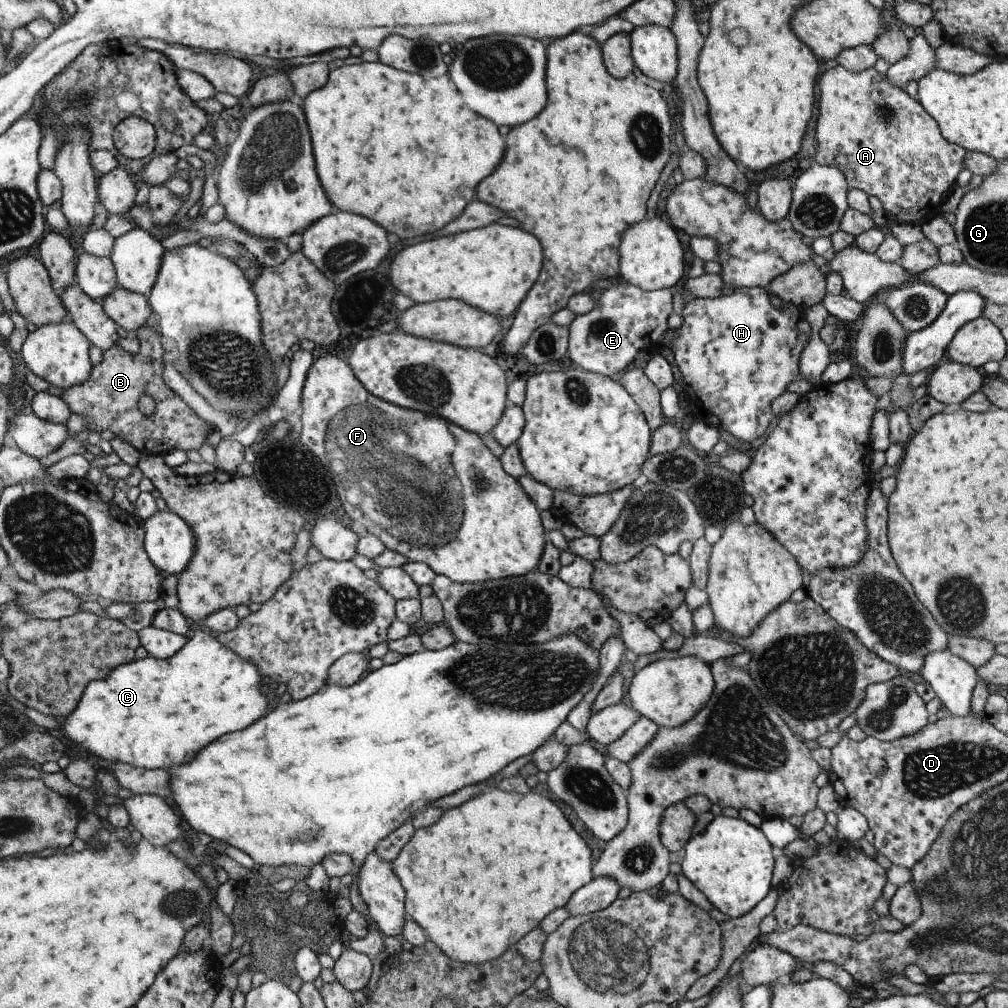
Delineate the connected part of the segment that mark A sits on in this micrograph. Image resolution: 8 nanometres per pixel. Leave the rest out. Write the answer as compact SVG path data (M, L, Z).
M842 65L832 68L819 76L817 80L820 88L820 115L818 116L816 134L818 134L818 152L814 157L814 162L819 165L832 165L838 167L847 178L850 189L862 189L870 195L876 196L882 203L888 217L900 223L910 223L912 226L922 226L927 220L933 219L938 214L942 214L942 204L944 204L944 192L956 185L958 174L965 168L964 157L967 151L963 146L955 145L947 141L940 132L938 123L926 112L926 109L914 98L910 97L904 89L892 86L884 73L877 72L874 68L859 73L846 70Z

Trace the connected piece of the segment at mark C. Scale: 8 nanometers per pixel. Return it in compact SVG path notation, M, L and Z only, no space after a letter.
M196 630L193 638L178 652L167 659L157 659L153 656L148 656L143 659L134 659L132 662L125 665L117 666L108 677L98 679L97 681L90 682L88 688L85 689L83 696L76 709L73 710L69 716L61 716L56 718L60 726L56 731L60 733L62 738L67 742L70 747L78 748L86 754L95 754L102 760L107 760L114 765L122 763L123 765L130 765L136 768L143 769L162 769L176 768L180 764L186 764L194 758L194 754L198 754L202 748L210 746L214 740L218 740L222 734L228 732L236 732L236 730L244 730L248 728L252 722L256 722L258 718L264 716L266 712L268 700L260 689L260 668L254 662L240 658L234 651L224 646L218 638L205 634L202 630Z

